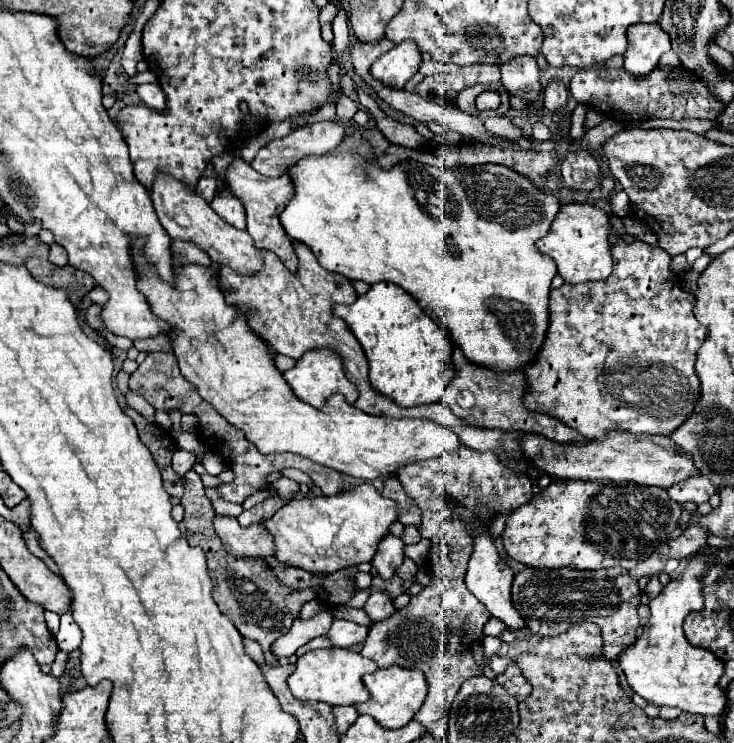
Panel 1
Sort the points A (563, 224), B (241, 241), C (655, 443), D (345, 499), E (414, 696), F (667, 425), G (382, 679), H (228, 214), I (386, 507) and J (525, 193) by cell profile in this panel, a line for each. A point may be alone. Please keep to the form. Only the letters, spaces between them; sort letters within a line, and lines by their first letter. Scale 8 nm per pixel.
A
B
C
D I
E G
F
H
J

